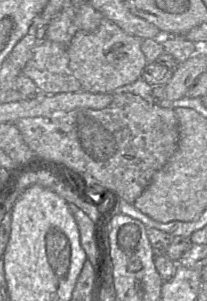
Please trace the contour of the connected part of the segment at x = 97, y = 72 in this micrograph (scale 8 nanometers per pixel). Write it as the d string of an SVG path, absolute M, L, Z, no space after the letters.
M104 18L93 32L77 31L67 46L69 67L83 91L114 93L141 78L147 60L141 50L143 39L127 34L116 23Z

